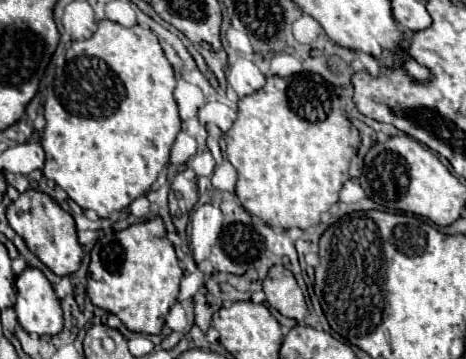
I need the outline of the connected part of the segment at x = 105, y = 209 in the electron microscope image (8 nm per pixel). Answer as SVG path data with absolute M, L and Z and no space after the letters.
M101 20L97 32L87 38L87 40L75 40L67 52L67 62L65 68L59 76L55 76L55 82L49 88L49 96L45 98L45 132L41 138L41 146L45 150L45 168L43 168L43 176L51 182L55 182L55 186L59 186L61 190L65 190L69 194L71 200L75 200L83 210L93 210L99 218L107 218L111 212L115 210L123 210L127 208L135 198L143 196L149 192L151 184L157 180L159 172L167 166L169 162L169 150L171 144L175 140L175 136L181 130L181 120L177 114L177 102L173 98L173 90L175 90L175 74L171 64L167 62L157 36L143 26L131 26L125 28L121 24L115 24L111 20Z

